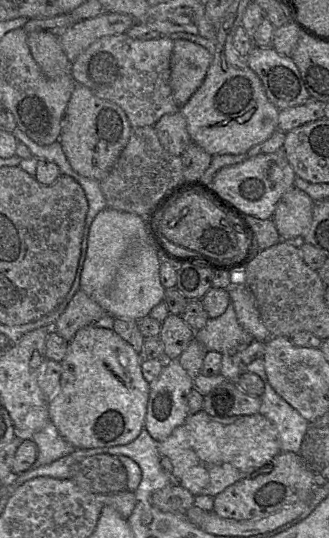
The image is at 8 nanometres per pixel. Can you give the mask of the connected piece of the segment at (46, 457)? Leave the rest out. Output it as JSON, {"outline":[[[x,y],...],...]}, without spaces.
{"outline":[[[51,421],[41,430],[35,432],[31,439],[38,447],[37,459],[32,468],[50,464],[76,449],[59,434]]]}

